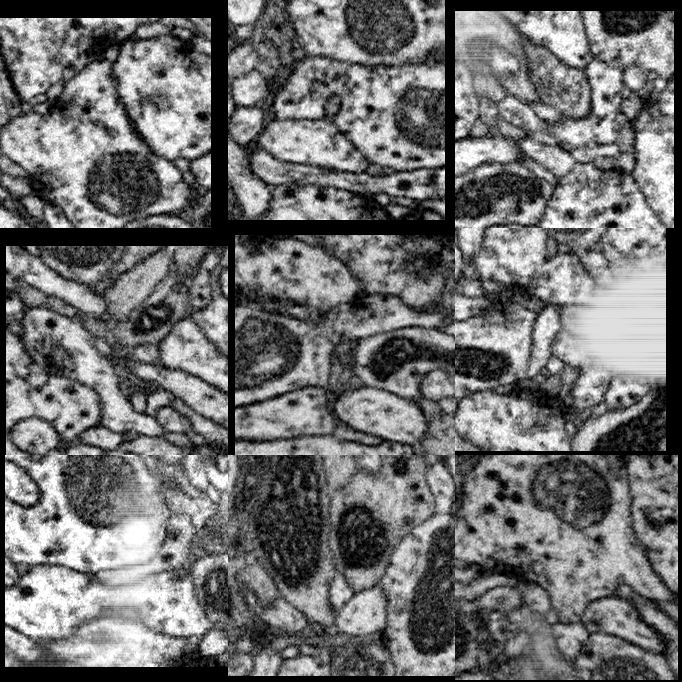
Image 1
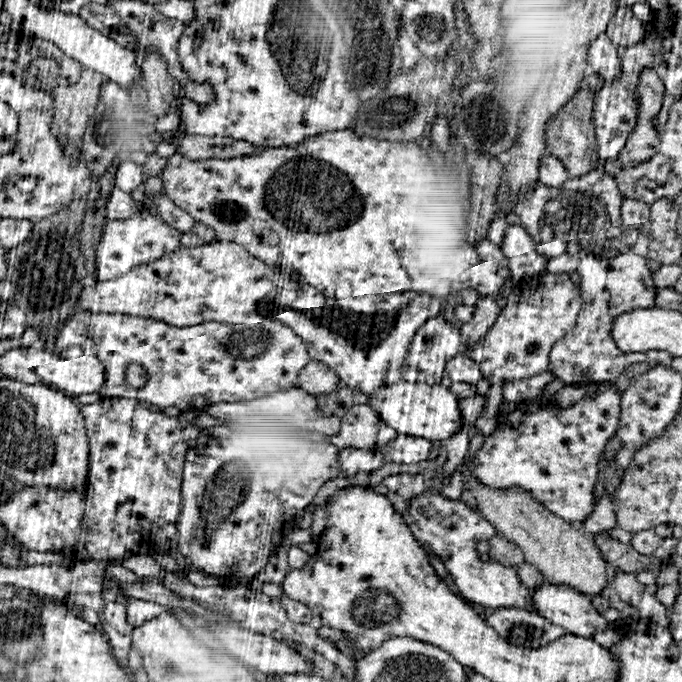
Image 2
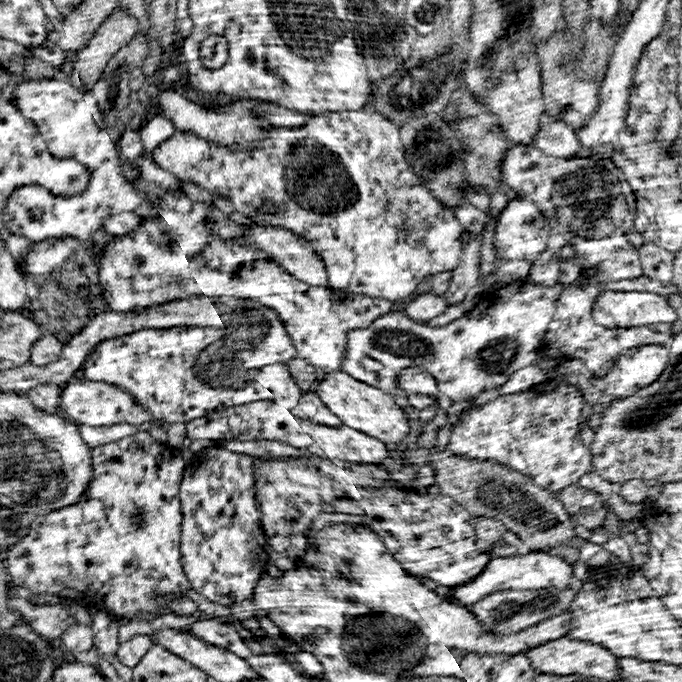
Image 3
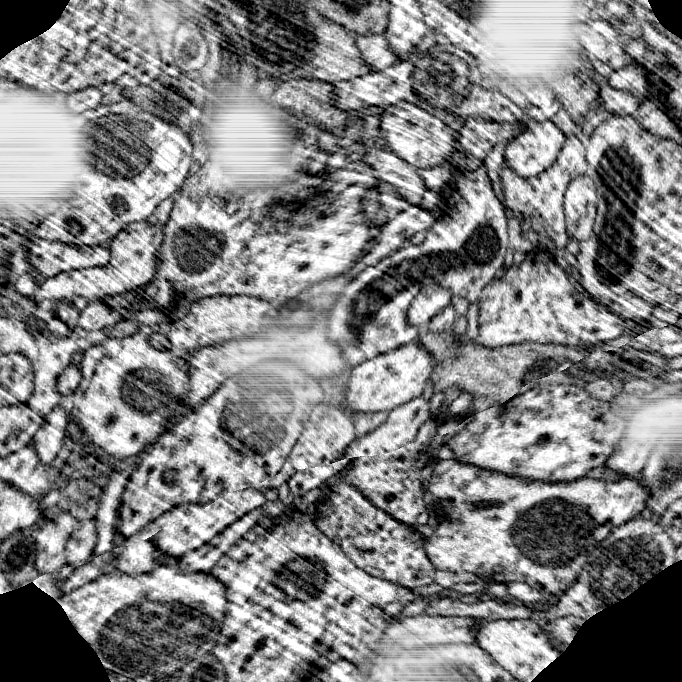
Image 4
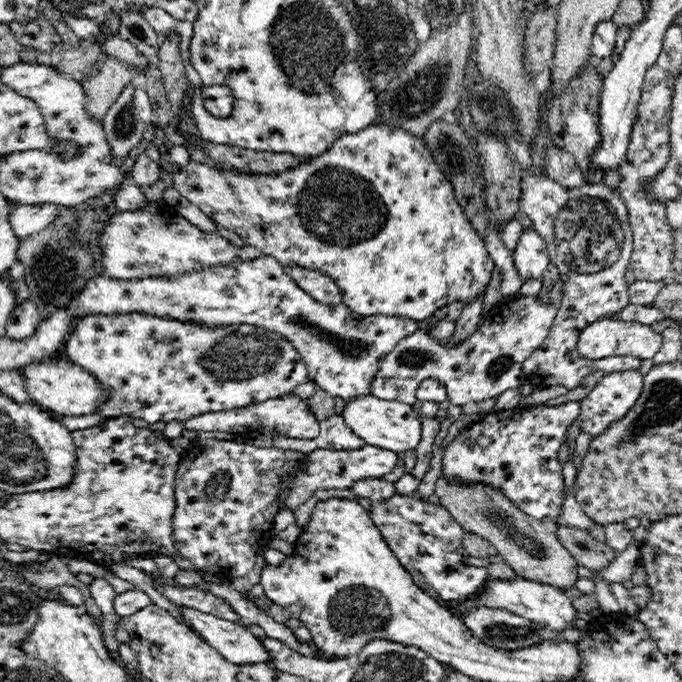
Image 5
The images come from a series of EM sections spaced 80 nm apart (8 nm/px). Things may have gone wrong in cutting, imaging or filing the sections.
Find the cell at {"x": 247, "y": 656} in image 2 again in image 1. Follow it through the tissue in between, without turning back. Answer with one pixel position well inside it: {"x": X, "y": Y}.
{"x": 614, "y": 615}

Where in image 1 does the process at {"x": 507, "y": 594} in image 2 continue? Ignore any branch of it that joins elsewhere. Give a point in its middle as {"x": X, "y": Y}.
{"x": 184, "y": 104}

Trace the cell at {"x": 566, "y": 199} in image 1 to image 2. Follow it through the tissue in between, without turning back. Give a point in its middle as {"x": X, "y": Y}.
{"x": 655, "y": 669}

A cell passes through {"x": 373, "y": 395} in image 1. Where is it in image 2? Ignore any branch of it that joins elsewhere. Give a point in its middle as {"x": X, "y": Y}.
{"x": 421, "y": 409}

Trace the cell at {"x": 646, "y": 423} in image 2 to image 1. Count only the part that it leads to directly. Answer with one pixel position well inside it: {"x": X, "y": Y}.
{"x": 624, "y": 390}

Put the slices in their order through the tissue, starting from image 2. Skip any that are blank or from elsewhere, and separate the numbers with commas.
2, 5, 3, 4, 1

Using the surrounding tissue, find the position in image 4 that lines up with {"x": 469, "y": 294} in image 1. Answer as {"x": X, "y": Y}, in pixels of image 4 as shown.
{"x": 426, "y": 197}

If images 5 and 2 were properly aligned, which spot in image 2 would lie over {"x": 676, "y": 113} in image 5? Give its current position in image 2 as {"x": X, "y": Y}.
{"x": 671, "y": 117}

